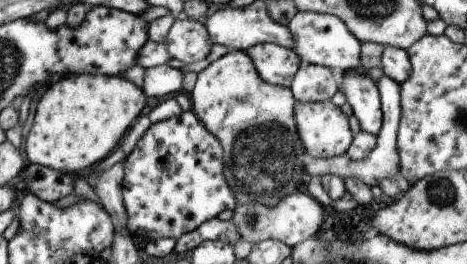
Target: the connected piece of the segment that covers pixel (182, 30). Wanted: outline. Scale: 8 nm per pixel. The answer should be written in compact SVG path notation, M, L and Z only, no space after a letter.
M184 16L171 24L163 42L169 55L184 64L207 57L213 44L203 24Z

